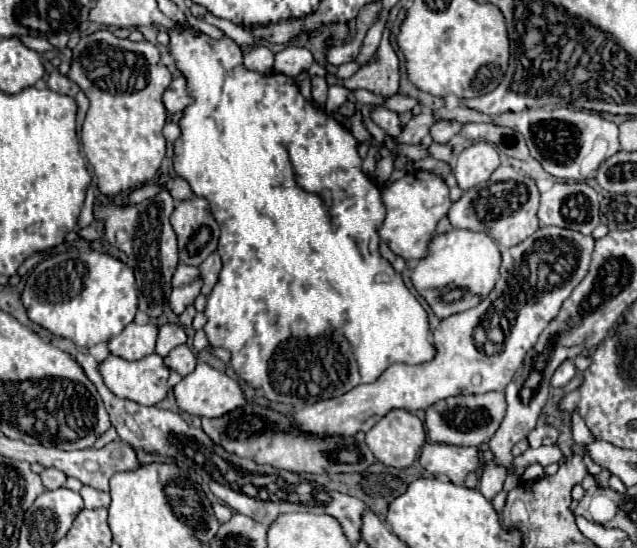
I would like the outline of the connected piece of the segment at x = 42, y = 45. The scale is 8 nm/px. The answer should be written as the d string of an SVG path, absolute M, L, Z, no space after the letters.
M23 36L20 37L20 39L26 46L38 53L51 50L51 44L43 37Z

